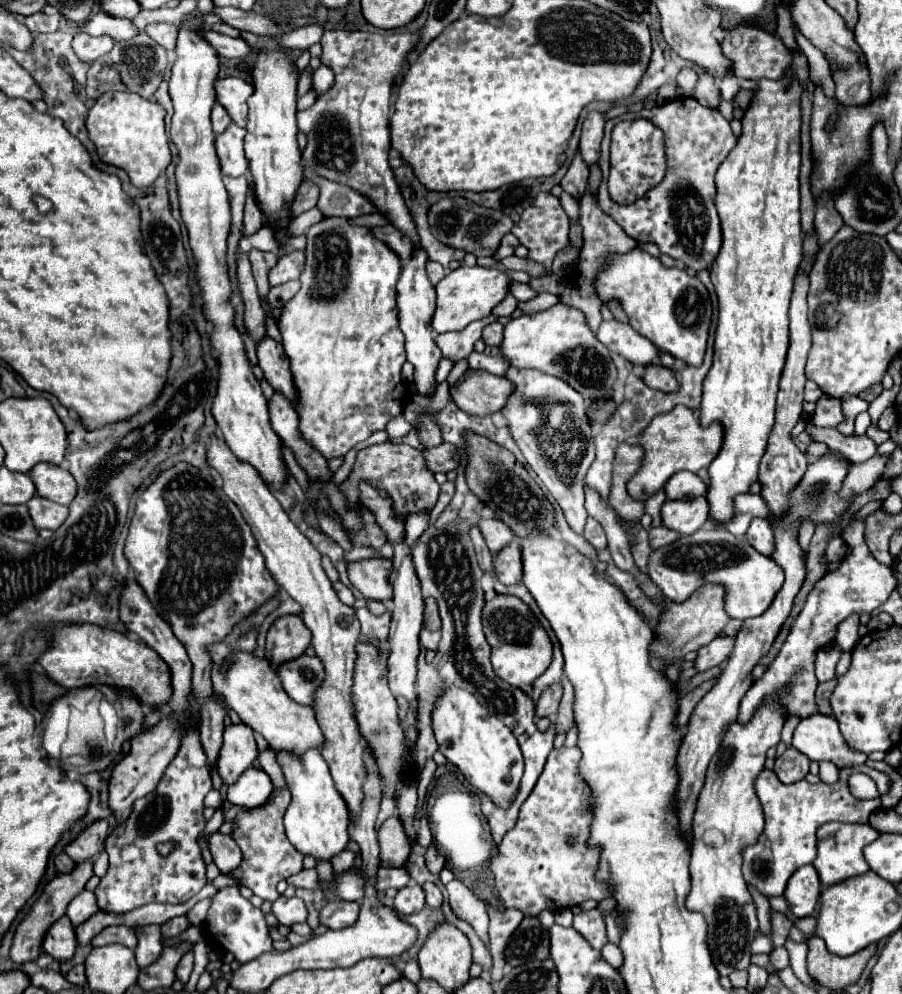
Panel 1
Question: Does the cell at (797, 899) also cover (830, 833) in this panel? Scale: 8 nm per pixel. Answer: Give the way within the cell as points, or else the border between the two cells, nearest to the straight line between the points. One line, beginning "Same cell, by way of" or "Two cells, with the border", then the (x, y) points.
Two cells, with the border (813, 864), (815, 870), (818, 872), (818, 877), (820, 878), (822, 888)

